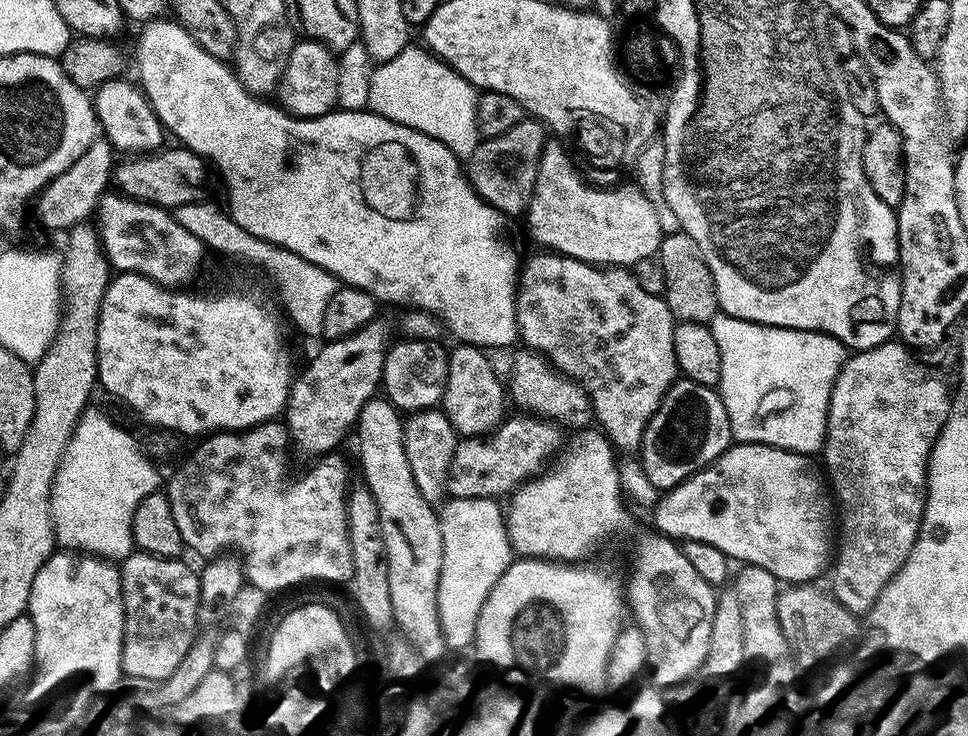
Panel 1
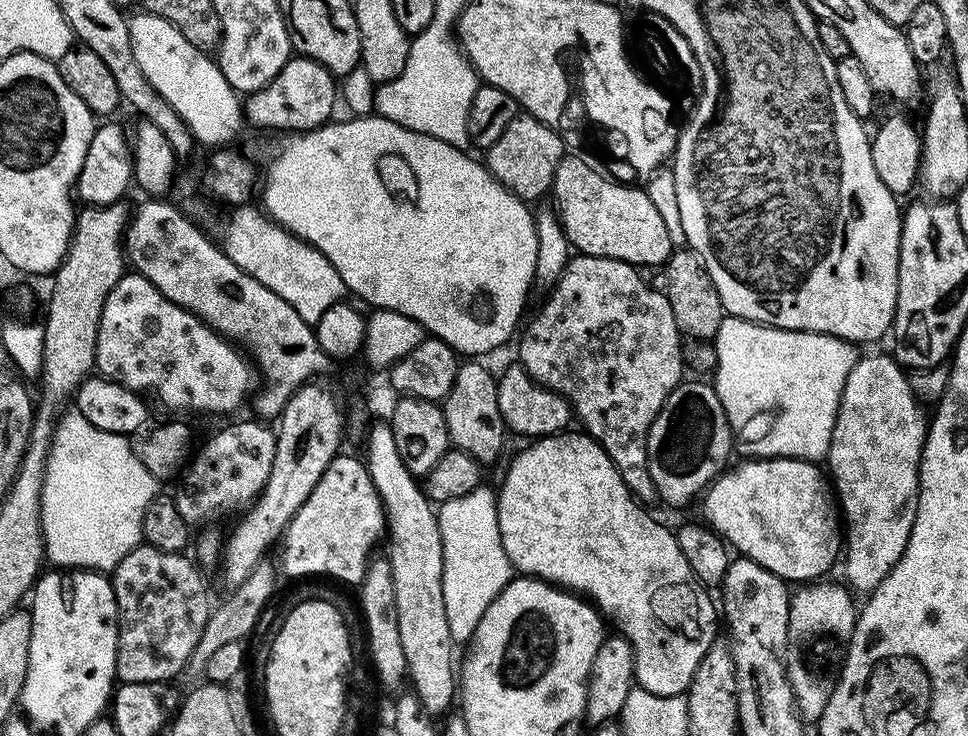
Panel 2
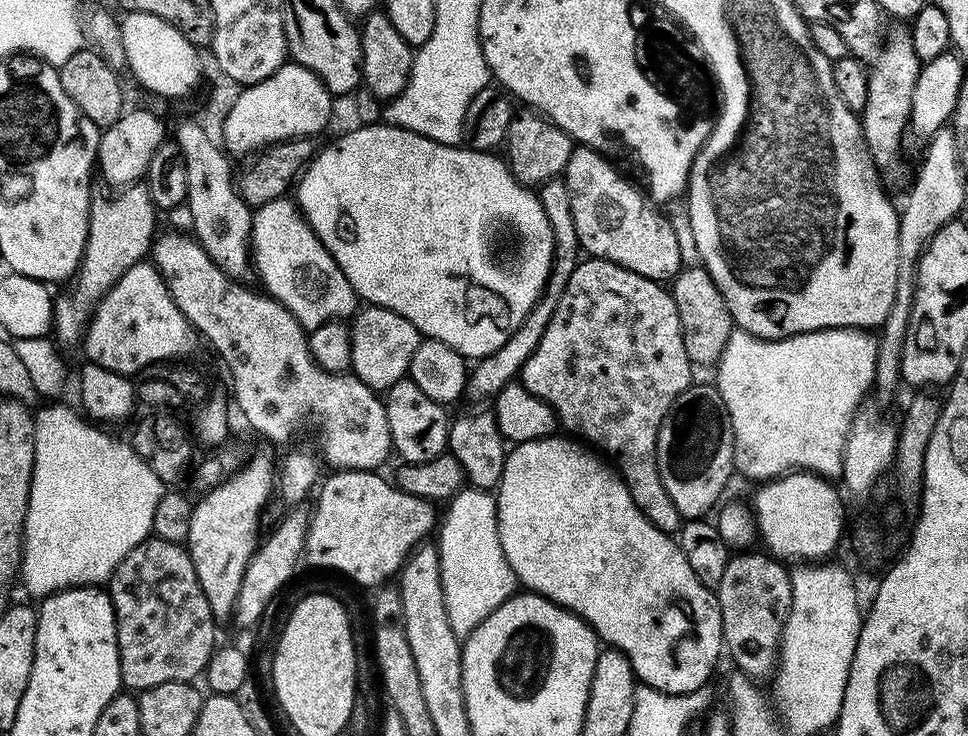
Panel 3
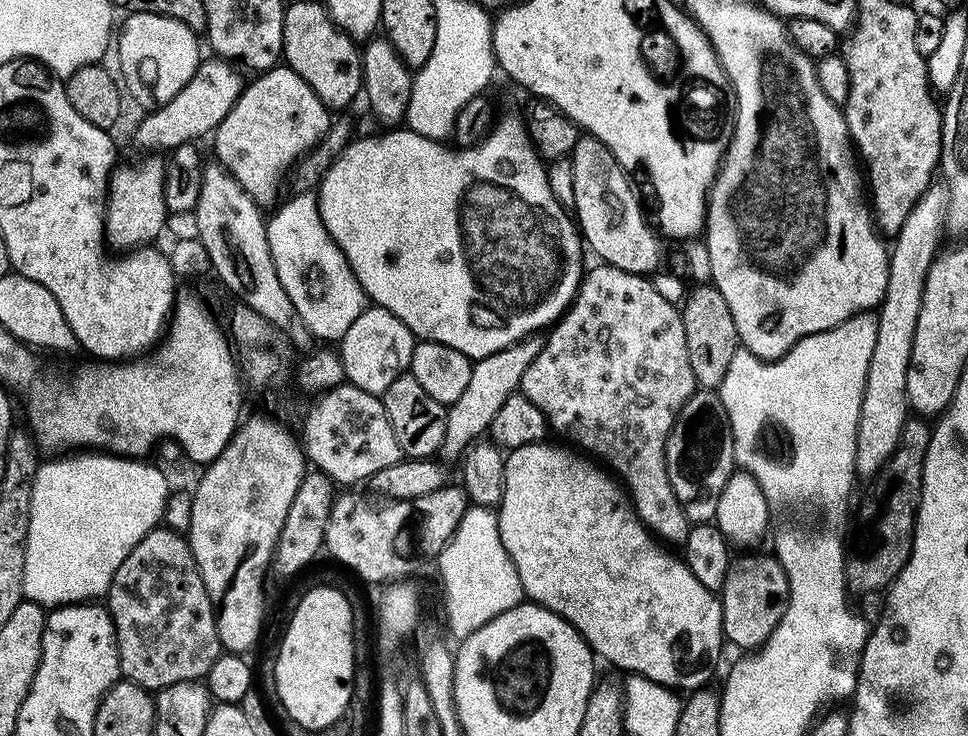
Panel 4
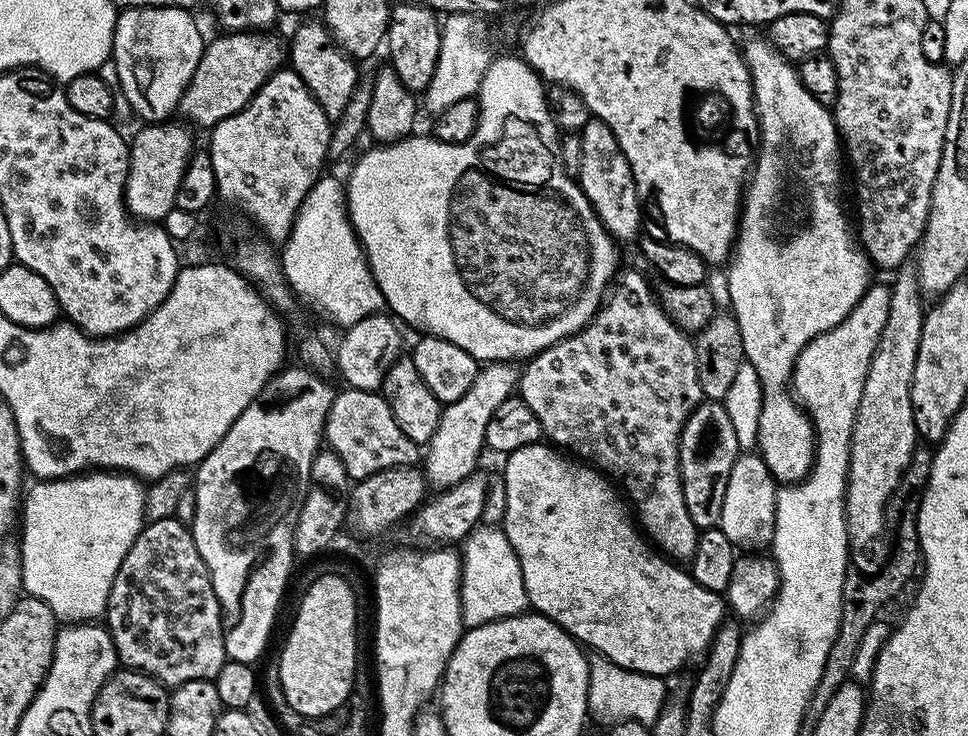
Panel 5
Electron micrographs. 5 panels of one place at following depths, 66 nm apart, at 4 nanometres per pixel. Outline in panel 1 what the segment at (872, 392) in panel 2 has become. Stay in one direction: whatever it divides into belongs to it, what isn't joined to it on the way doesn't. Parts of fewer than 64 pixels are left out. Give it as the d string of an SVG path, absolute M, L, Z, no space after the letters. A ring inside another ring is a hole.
M890 339L885 344L878 345L877 348L849 355L840 366L840 373L830 394L828 429L824 435L822 449L822 457L824 456L822 468L826 473L827 483L830 485L835 499L836 496L840 499L840 508L838 504L838 547L835 549L834 563L830 568L830 573L832 572L830 591L838 602L842 602L842 606L846 606L850 611L857 614L866 614L872 609L878 594L882 594L882 590L888 585L890 578L894 578L894 574L898 574L898 570L906 562L914 542L920 537L920 523L922 522L924 503L928 493L928 456L932 453L932 443L938 438L938 434L948 417L949 385L947 388L926 365L919 364L912 356L915 356L913 349L903 342L897 342L895 339Z

